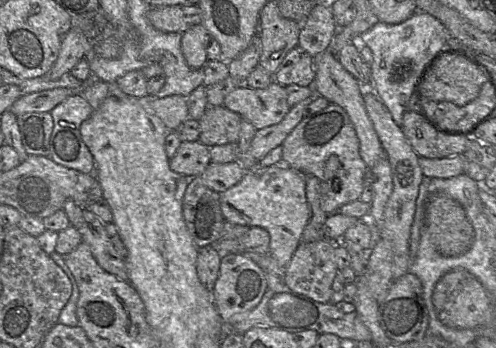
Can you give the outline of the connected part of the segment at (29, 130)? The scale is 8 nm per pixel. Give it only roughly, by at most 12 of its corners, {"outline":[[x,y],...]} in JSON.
{"outline":[[50,112],[17,116],[28,155],[49,156]]}

